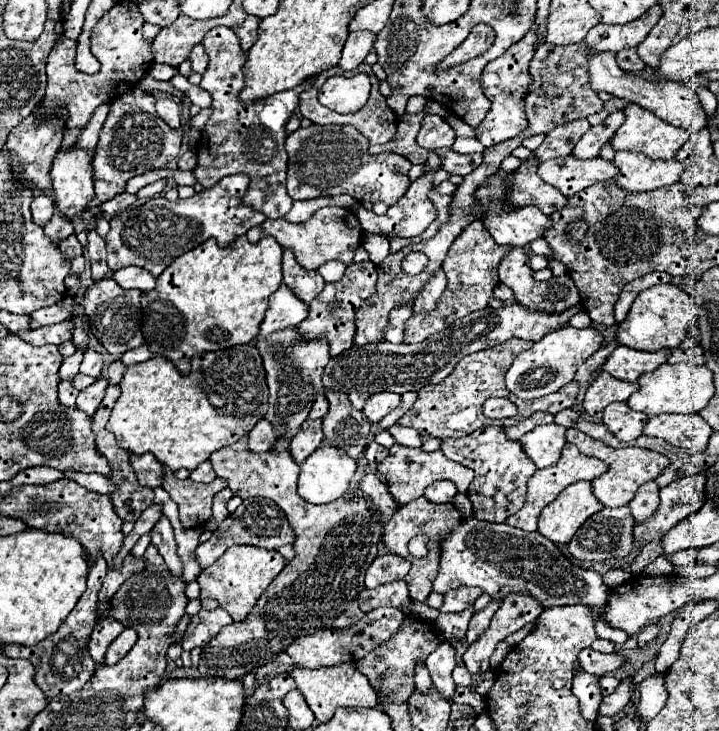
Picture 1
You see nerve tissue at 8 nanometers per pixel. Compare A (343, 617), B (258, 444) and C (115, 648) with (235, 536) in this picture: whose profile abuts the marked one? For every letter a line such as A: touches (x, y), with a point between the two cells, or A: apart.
A: touches (278, 508)
B: apart
C: apart

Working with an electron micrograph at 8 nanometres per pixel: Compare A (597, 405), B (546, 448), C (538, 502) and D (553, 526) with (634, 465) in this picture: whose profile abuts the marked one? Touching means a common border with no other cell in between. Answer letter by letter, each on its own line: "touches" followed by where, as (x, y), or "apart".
A: apart
B: touches (565, 436)
C: touches (591, 456)
D: touches (595, 496)

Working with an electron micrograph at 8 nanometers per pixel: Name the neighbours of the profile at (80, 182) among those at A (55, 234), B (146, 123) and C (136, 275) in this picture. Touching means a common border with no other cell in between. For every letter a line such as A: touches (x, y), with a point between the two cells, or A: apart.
A: touches (62, 215)
B: touches (92, 180)
C: apart

